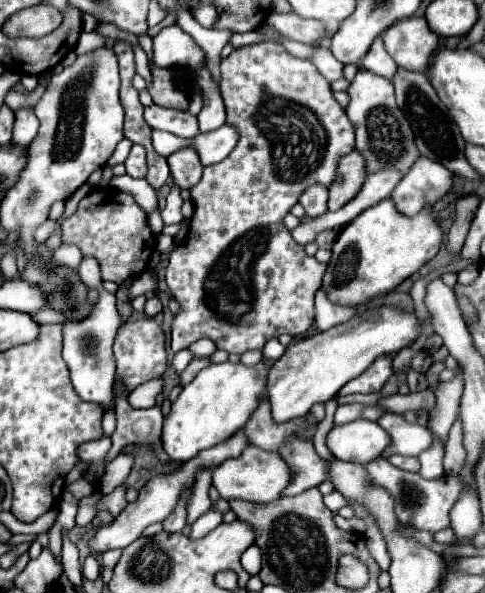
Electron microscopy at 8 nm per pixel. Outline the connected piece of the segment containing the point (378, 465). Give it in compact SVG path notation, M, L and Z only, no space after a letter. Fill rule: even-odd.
M378 458L372 464L366 464L368 474L376 484L382 488L388 488L396 496L396 514L400 516L400 522L412 524L416 530L444 530L450 526L450 508L456 504L460 492L462 492L462 482L460 476L450 476L444 474L440 480L424 480L420 474L412 474L406 470L400 470L392 466L386 458Z

